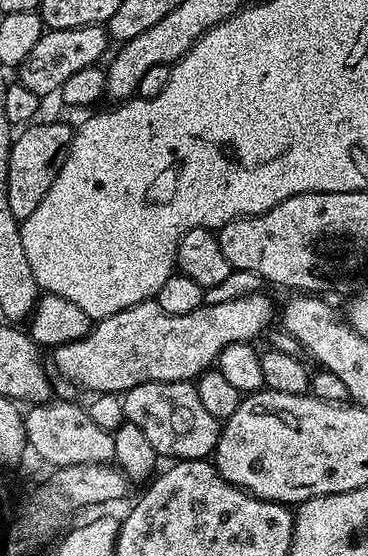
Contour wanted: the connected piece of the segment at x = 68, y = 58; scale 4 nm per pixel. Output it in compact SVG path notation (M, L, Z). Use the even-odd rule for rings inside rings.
M103 25L83 26L82 28L66 28L65 30L48 30L38 40L30 54L18 67L18 81L30 92L41 96L55 95L60 86L66 83L74 72L82 68L97 65L104 53L109 53L110 39Z

